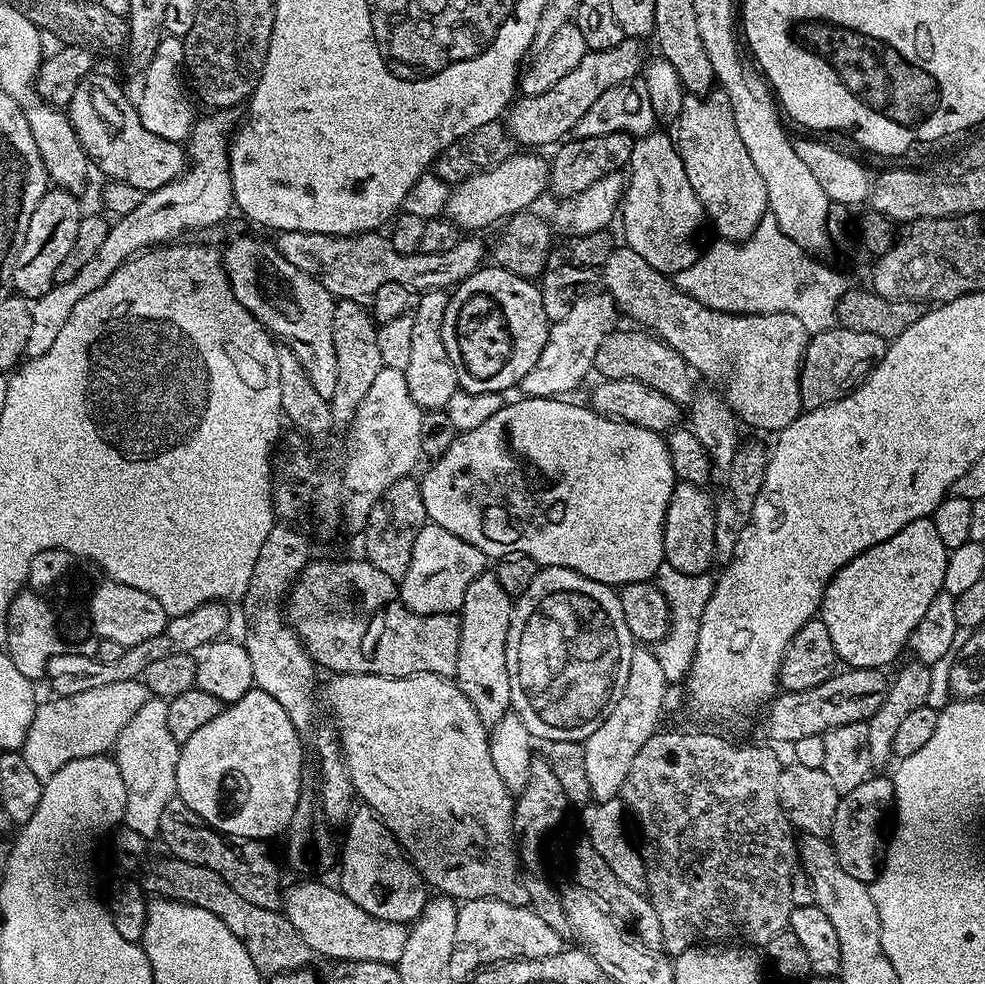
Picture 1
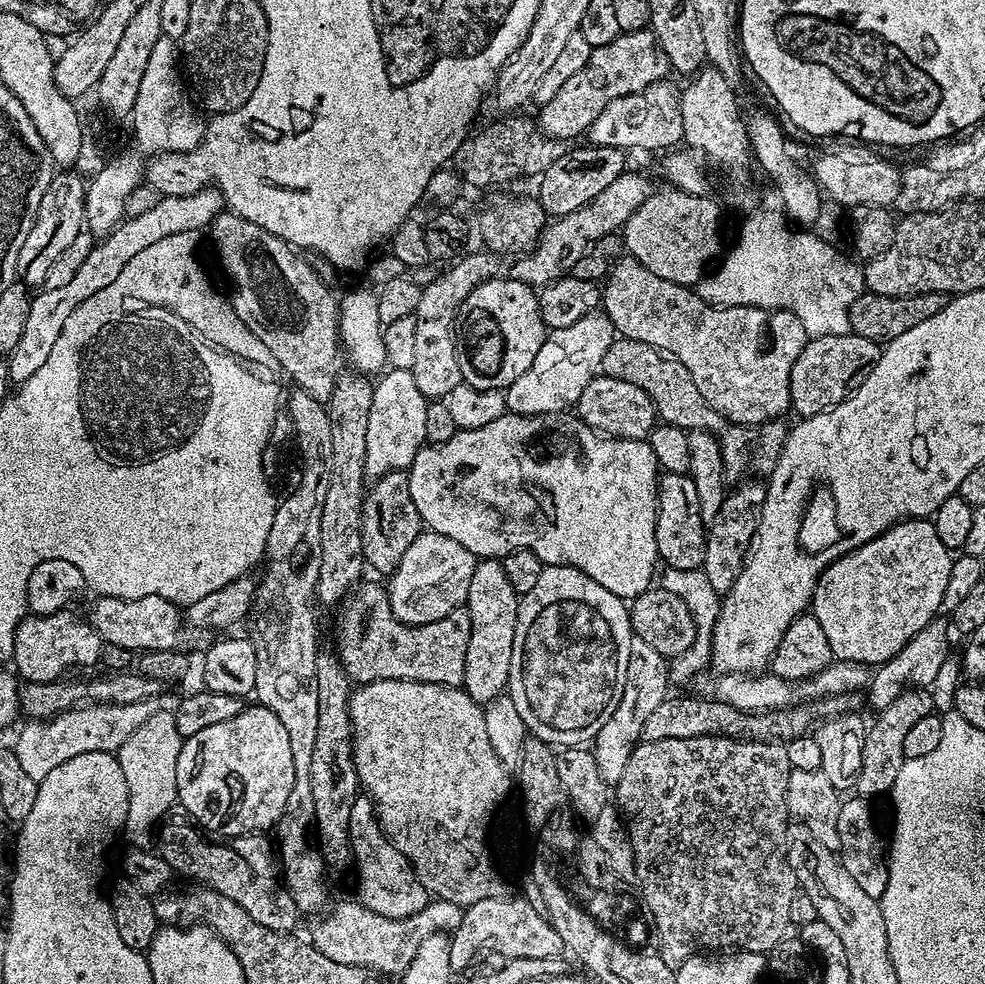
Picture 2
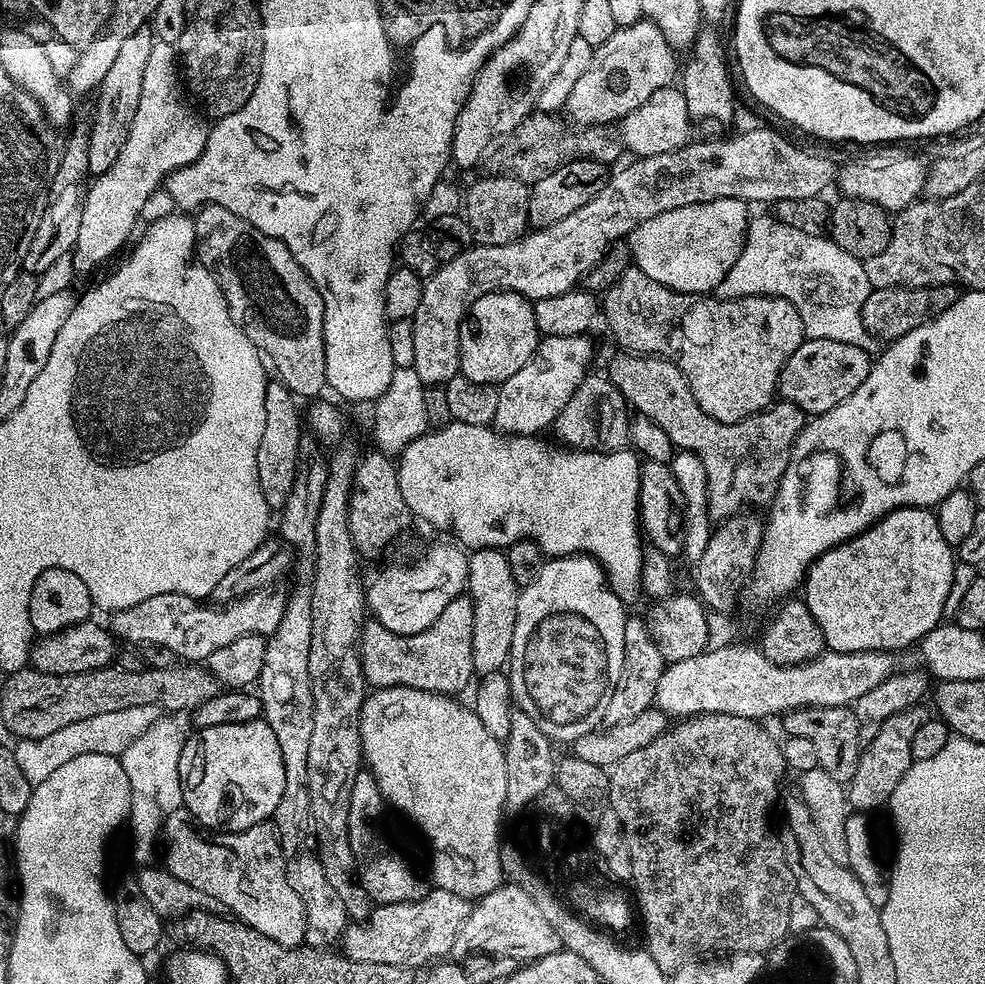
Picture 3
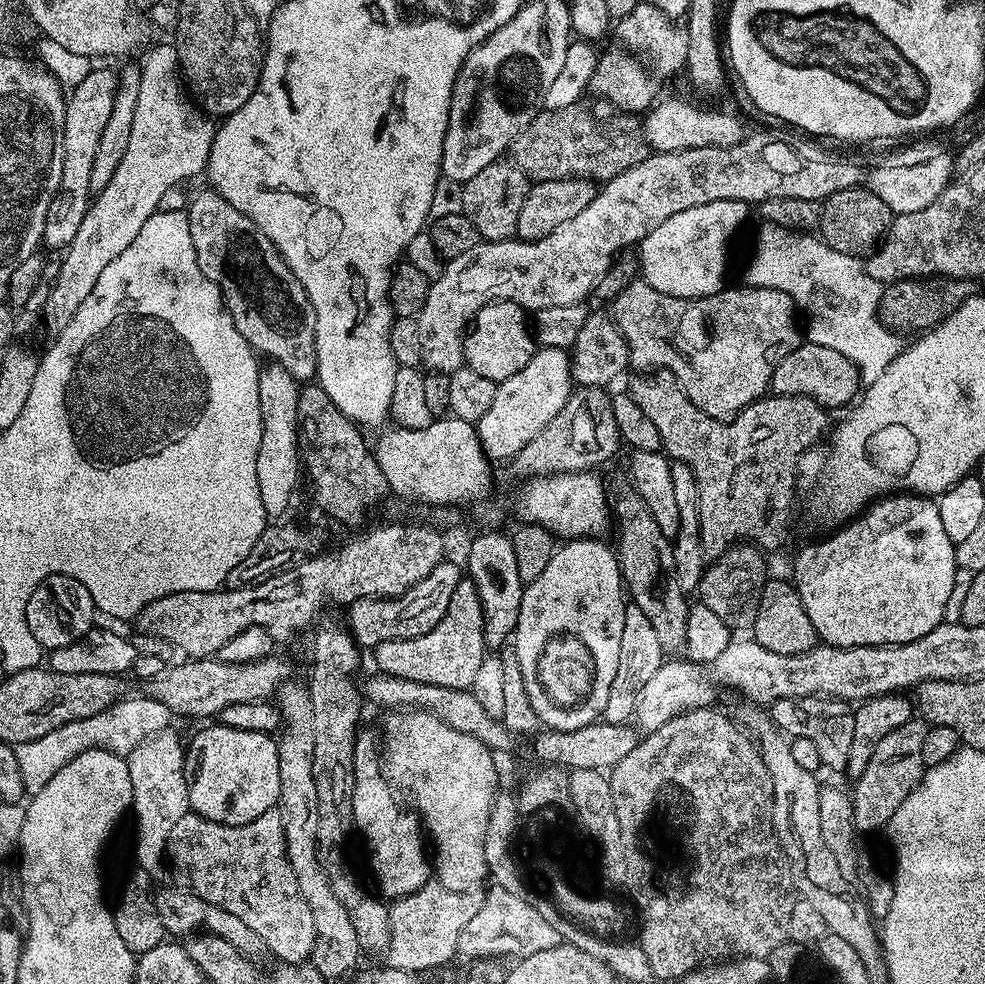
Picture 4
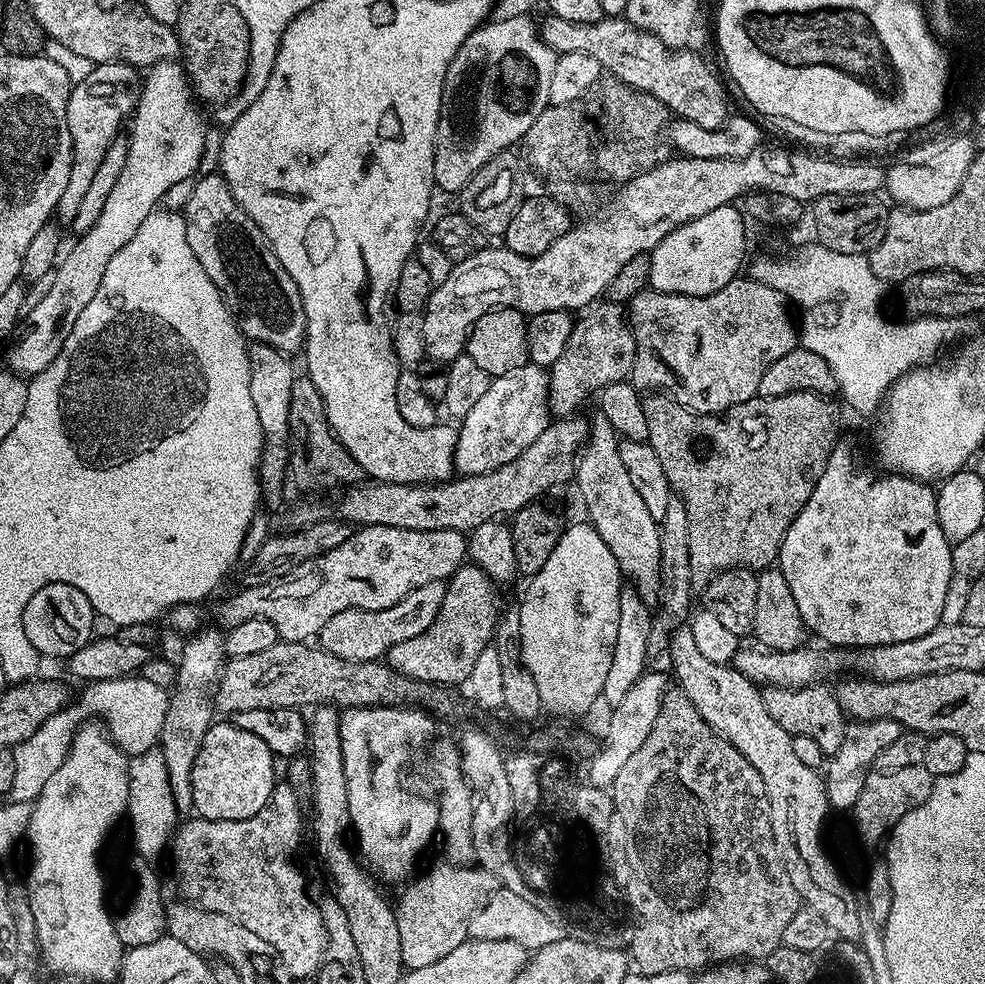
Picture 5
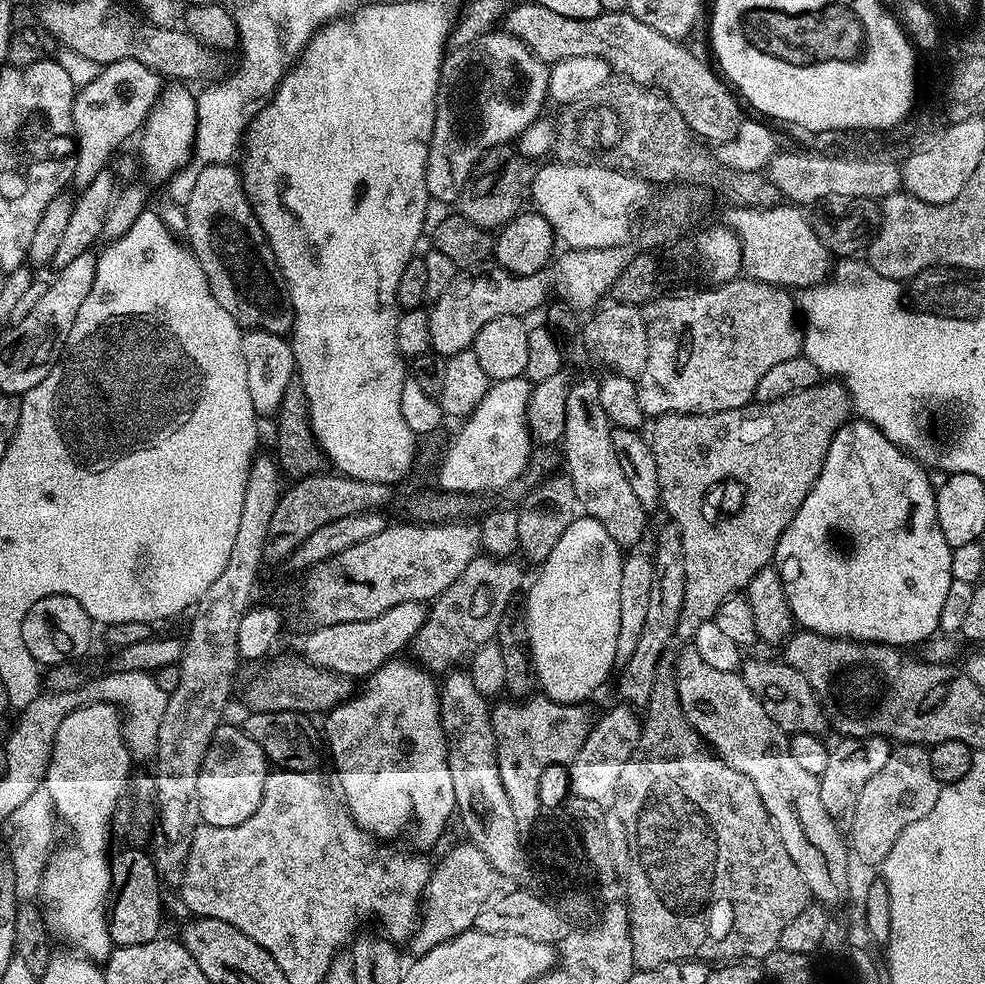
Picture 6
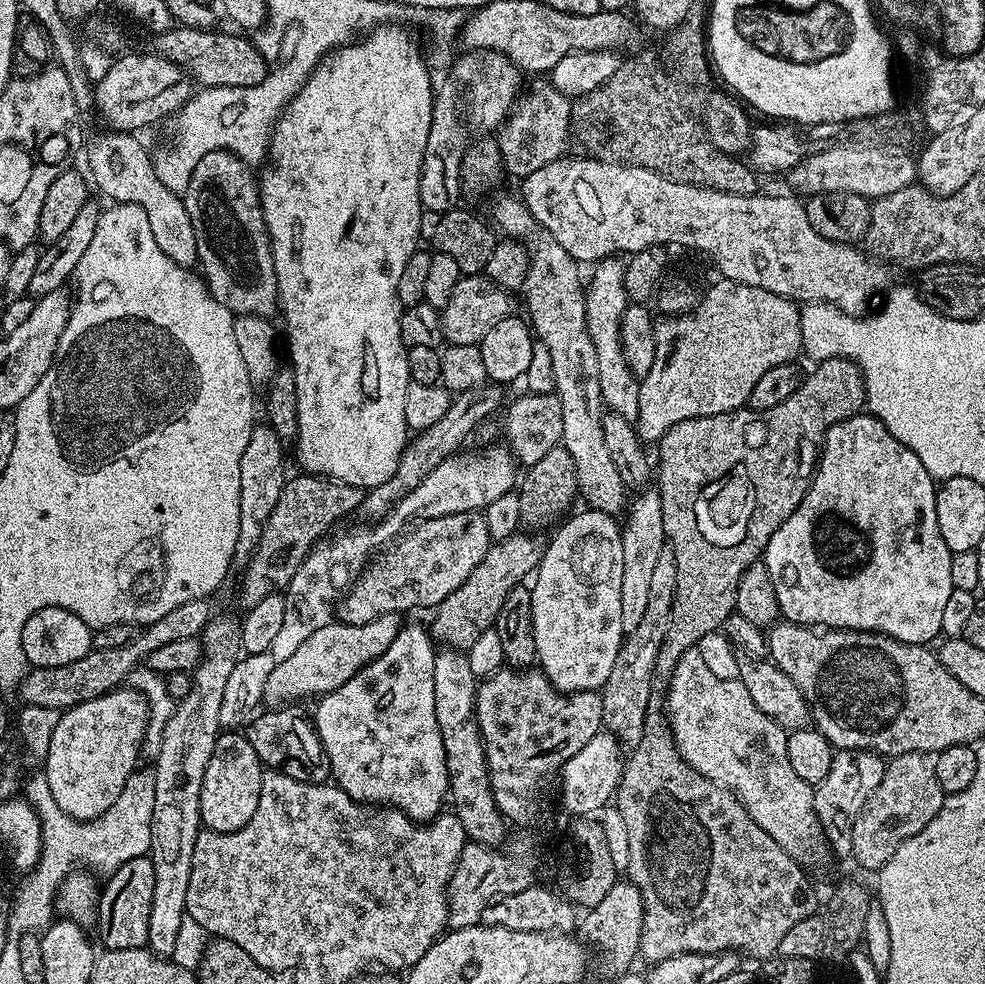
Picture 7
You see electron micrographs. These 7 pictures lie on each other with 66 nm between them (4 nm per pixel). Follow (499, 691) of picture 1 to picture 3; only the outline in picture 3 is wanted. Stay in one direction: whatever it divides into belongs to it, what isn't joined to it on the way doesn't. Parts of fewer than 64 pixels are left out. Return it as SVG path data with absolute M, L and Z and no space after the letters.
M478 548L468 556L468 587L466 595L472 599L474 606L474 673L486 677L492 672L499 672L508 663L508 655L514 642L514 622L518 618L518 598L520 585L514 582L510 574L510 562L507 551L499 548Z

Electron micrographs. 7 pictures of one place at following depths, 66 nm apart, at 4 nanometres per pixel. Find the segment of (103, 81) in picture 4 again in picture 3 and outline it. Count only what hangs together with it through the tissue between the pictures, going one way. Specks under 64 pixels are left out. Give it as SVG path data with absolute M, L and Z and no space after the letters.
M73 127L72 133L62 144L58 170L52 179L48 194L48 205L38 222L38 230L30 242L30 250L24 256L23 267L33 274L44 272L48 266L58 262L58 258L69 255L76 246L79 227L82 226L82 210L86 191L84 176L88 171L88 133L89 129Z

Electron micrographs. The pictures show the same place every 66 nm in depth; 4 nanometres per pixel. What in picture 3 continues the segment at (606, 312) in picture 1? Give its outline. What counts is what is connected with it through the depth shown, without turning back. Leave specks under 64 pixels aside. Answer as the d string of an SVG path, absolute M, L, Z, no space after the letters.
M587 335L582 336L545 336L536 345L536 353L518 370L518 374L510 374L498 388L498 410L494 421L501 433L514 436L534 436L543 433L543 428L551 429L555 425L558 414L570 402L574 390L578 390L585 376L589 375L588 363L592 360L592 344Z

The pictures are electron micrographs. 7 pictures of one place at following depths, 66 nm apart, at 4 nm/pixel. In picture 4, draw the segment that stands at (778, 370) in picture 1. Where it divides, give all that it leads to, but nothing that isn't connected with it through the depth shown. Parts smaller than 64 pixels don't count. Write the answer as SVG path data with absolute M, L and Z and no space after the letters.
M642 278L626 286L626 290L611 301L610 315L628 344L631 367L671 372L690 402L715 420L731 420L755 400L763 400L772 387L774 366L802 342L801 329L800 332L796 329L798 309L790 294L782 294L782 290L743 287L728 286L713 296L687 300L662 294L662 290L654 290L654 286Z

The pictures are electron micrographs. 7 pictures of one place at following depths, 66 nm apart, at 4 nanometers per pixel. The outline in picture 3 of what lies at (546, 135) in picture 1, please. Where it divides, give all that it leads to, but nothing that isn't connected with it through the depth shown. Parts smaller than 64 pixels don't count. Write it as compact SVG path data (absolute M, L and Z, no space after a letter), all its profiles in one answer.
M642 18L625 28L617 28L606 42L602 42L602 46L593 51L590 70L586 70L586 74L578 78L574 90L570 90L570 98L566 98L563 111L568 112L567 119L576 124L616 122L638 110L654 90L669 87L677 76L677 53L673 52L670 42L666 42L662 30L658 30L652 20Z

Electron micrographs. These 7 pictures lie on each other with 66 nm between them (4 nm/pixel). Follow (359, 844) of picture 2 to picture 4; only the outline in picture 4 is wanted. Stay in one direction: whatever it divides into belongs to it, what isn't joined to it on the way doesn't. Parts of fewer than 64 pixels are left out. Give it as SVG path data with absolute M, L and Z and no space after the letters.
M357 731L356 745L354 746L354 766L352 767L354 770L354 794L352 795L354 828L359 839L360 836L364 839L364 852L368 855L368 868L372 871L373 878L376 879L377 885L375 884L375 887L378 889L379 895L384 898L399 898L414 894L422 886L429 884L434 876L434 868L429 857L428 860L424 857L426 836L422 831L422 821L415 811L409 810L403 803L400 805L396 801L397 793L385 773L381 748L382 744L377 733L375 736L372 732Z

